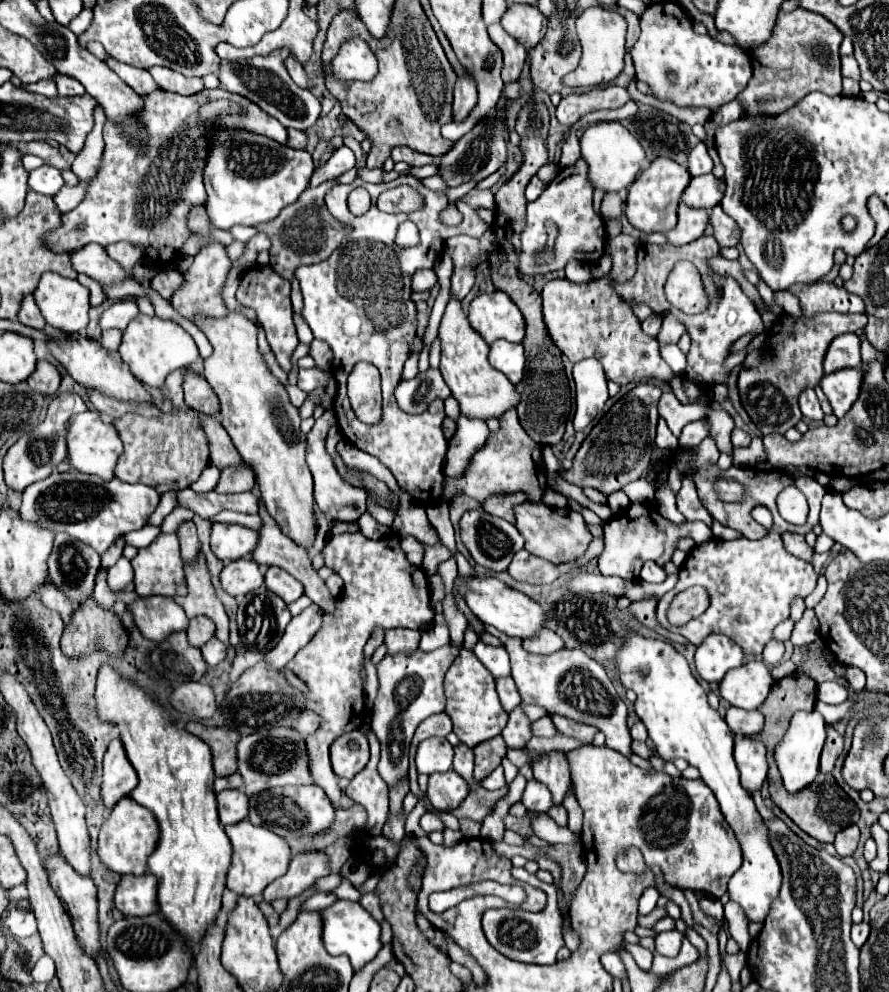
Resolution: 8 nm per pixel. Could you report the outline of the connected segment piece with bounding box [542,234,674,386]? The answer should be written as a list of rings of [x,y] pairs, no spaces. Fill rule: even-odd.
[[[626,234],[608,238],[606,252],[612,256],[612,270],[608,276],[588,284],[574,284],[566,278],[556,278],[546,282],[542,290],[544,324],[560,352],[566,354],[570,362],[596,358],[604,366],[606,378],[620,386],[652,378],[670,382],[674,378],[674,372],[658,352],[658,340],[642,332],[640,320],[634,316],[630,302],[618,298],[618,292],[614,290],[614,282],[626,282],[634,276],[638,246],[640,242]]]

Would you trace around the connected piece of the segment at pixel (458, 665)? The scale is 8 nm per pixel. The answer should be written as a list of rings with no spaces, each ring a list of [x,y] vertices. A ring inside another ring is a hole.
[[[460,650],[458,658],[446,672],[444,680],[446,688],[446,714],[454,722],[454,732],[460,738],[460,742],[474,748],[476,744],[490,740],[494,736],[500,736],[508,722],[506,710],[502,710],[502,704],[498,702],[498,694],[494,690],[494,678],[490,678],[490,670],[482,666],[482,662],[476,658],[470,650]]]

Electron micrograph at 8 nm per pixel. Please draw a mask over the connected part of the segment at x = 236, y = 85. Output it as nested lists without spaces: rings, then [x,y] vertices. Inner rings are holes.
[[[274,50],[268,56],[254,56],[254,58],[248,58],[244,62],[226,62],[224,60],[220,66],[220,72],[218,72],[220,86],[228,92],[234,92],[234,94],[240,94],[240,96],[252,100],[264,112],[274,116],[282,126],[306,130],[318,120],[320,102],[316,100],[316,96],[310,90],[300,88],[290,78],[290,74],[284,68],[284,60],[282,60],[286,56],[288,56],[286,50]]]

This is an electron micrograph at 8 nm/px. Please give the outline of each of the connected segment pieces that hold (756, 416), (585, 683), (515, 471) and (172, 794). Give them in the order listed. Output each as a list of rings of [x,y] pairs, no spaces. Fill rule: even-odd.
[[[780,314],[778,320],[768,332],[770,336],[770,364],[762,364],[756,370],[742,370],[738,376],[738,390],[746,412],[750,414],[752,422],[758,426],[762,434],[786,434],[802,420],[802,412],[798,408],[800,392],[810,386],[816,388],[820,378],[824,376],[824,356],[830,342],[844,334],[862,330],[866,324],[866,316],[860,314],[818,314],[814,318],[796,320],[790,314]]]
[[[486,626],[486,632],[494,634],[502,646],[506,646],[510,654],[510,668],[516,688],[524,704],[538,704],[550,714],[558,714],[570,718],[574,722],[596,726],[606,736],[606,746],[618,750],[624,756],[632,756],[632,736],[626,726],[626,704],[620,700],[614,684],[606,676],[606,670],[594,662],[590,656],[582,654],[582,650],[562,648],[554,654],[530,654],[522,648],[522,640],[506,636],[492,626]]]
[[[508,410],[502,418],[500,418],[502,430],[500,432],[492,432],[488,442],[472,456],[466,474],[462,474],[460,478],[444,478],[444,492],[442,498],[450,500],[456,494],[466,494],[474,500],[484,500],[488,496],[494,494],[510,494],[510,492],[526,492],[530,502],[538,502],[544,494],[544,488],[540,488],[540,480],[538,480],[538,468],[534,466],[532,460],[532,450],[534,450],[534,440],[524,432],[524,428],[518,422],[516,410]]]
[[[102,664],[100,670],[98,670],[98,678],[96,678],[96,692],[94,692],[94,698],[96,698],[96,714],[102,722],[112,722],[118,730],[120,730],[120,740],[124,744],[124,750],[126,750],[126,756],[130,760],[130,764],[134,766],[140,782],[138,786],[134,788],[132,792],[132,798],[144,806],[144,808],[150,808],[160,824],[160,840],[158,840],[158,846],[154,850],[154,854],[148,858],[148,872],[154,874],[158,878],[158,902],[160,902],[160,912],[164,914],[164,918],[178,930],[182,932],[188,940],[190,940],[190,946],[198,946],[202,936],[204,936],[204,930],[216,920],[218,912],[220,912],[220,898],[222,898],[222,892],[226,888],[226,872],[228,872],[228,866],[230,866],[230,856],[232,856],[232,846],[230,846],[230,840],[226,838],[226,832],[224,832],[224,826],[220,824],[218,820],[218,804],[216,804],[216,794],[214,794],[214,768],[212,768],[212,752],[210,752],[210,746],[202,740],[198,740],[194,734],[190,734],[188,730],[180,730],[176,728],[176,722],[172,720],[172,716],[164,710],[162,704],[158,704],[142,686],[134,684],[132,680],[124,678],[120,672],[114,670],[114,666],[110,664]]]

